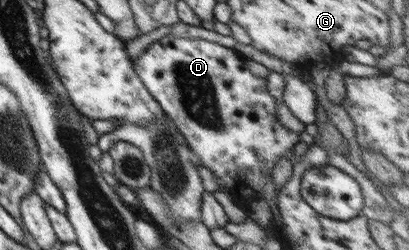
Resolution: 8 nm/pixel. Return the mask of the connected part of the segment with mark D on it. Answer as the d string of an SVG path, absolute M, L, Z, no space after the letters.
M168 35L152 43L133 61L134 70L149 94L177 126L189 148L197 154L201 165L217 177L218 189L235 193L237 189L253 188L256 198L263 195L268 179L279 158L289 155L304 134L285 129L275 114L283 108L268 93L267 79L257 77L245 64L245 58L236 50L203 39L171 38Z

